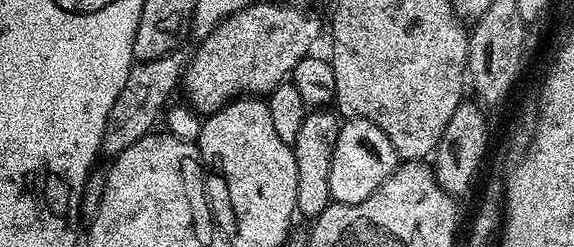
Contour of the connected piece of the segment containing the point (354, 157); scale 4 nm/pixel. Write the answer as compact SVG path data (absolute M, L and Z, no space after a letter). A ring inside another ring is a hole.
M347 119L338 129L336 150L332 154L332 178L330 199L335 204L364 202L398 169L399 158L392 142L376 126L367 120Z

